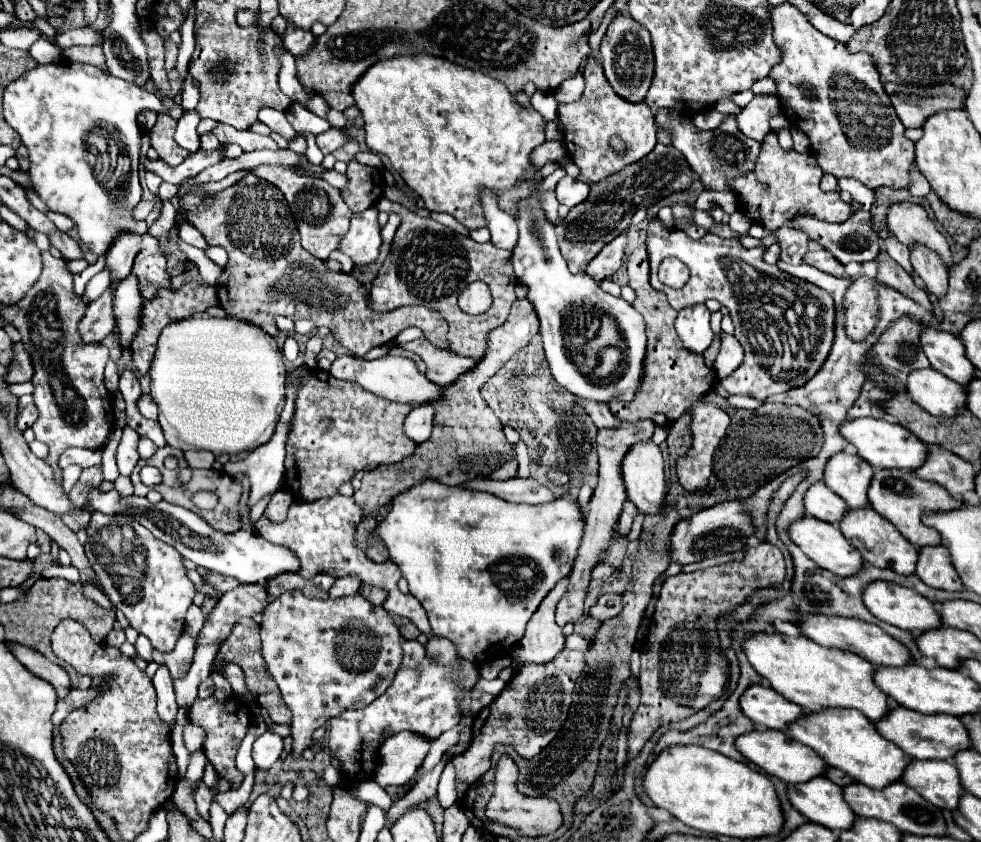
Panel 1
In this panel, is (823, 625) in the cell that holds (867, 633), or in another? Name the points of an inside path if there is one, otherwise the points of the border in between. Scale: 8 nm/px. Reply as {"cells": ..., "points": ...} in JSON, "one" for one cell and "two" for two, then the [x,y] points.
{"cells":"one","points":[[845,629]]}

